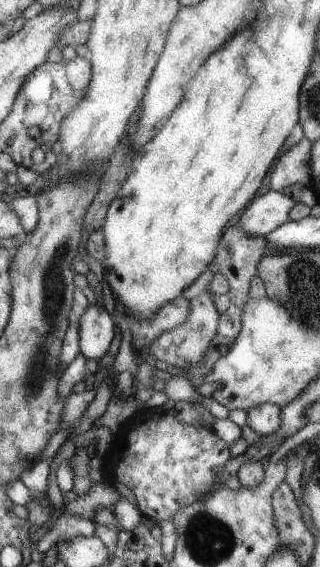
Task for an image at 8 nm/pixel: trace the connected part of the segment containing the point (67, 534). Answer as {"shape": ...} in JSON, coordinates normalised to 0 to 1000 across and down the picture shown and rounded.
{"shape":[[[188,908],[169,919],[169,928],[128,947],[113,968],[138,972],[163,959],[181,961],[181,954],[219,954],[219,947],[294,945],[291,928],[294,922],[281,915]]]}

